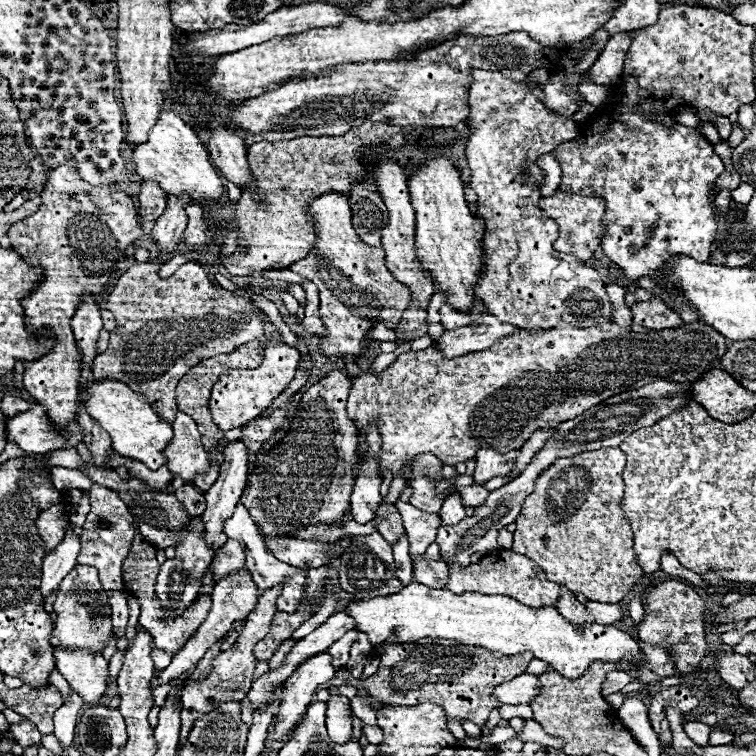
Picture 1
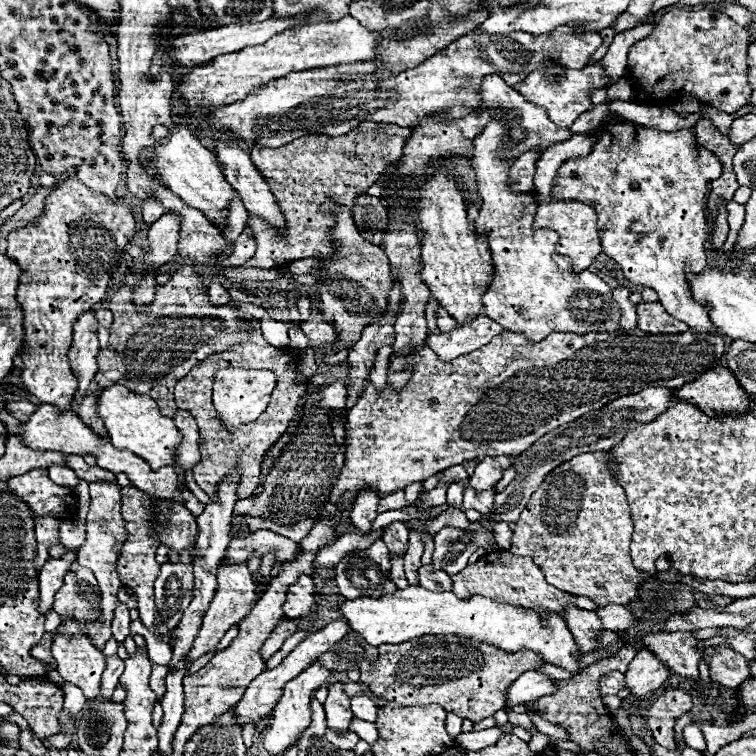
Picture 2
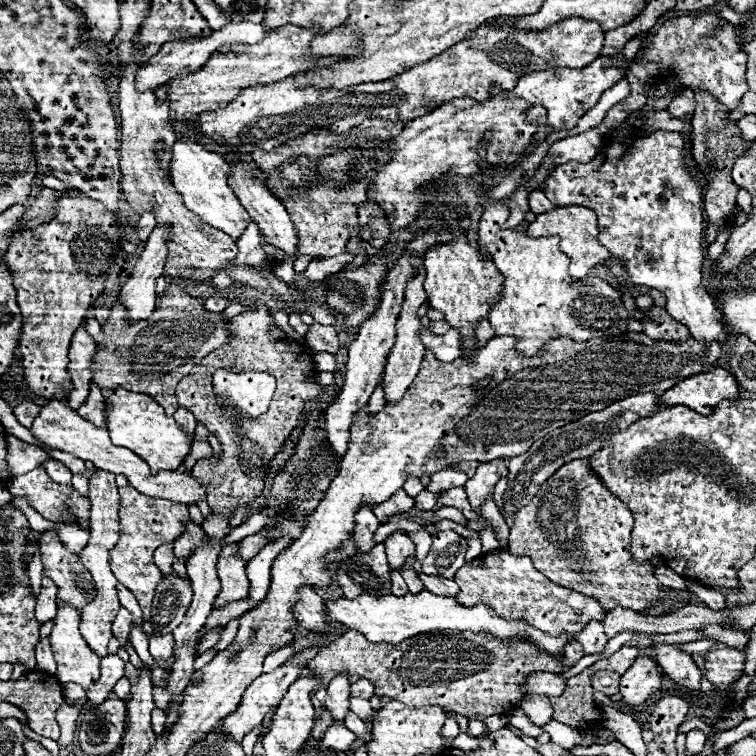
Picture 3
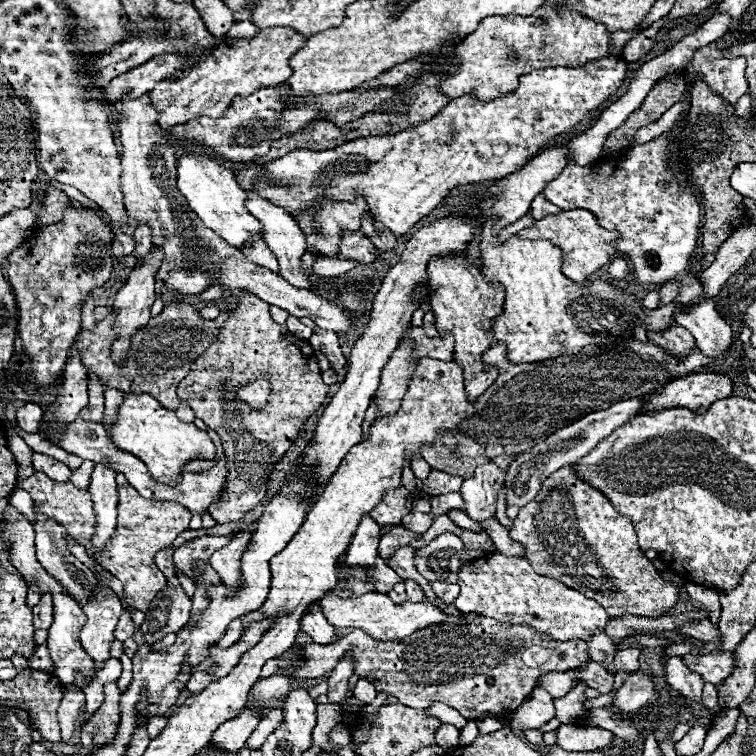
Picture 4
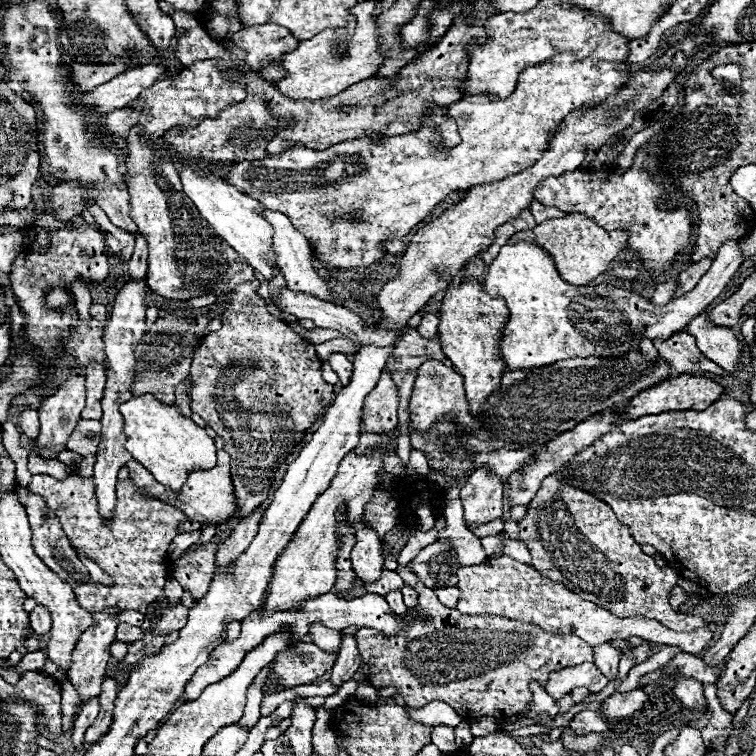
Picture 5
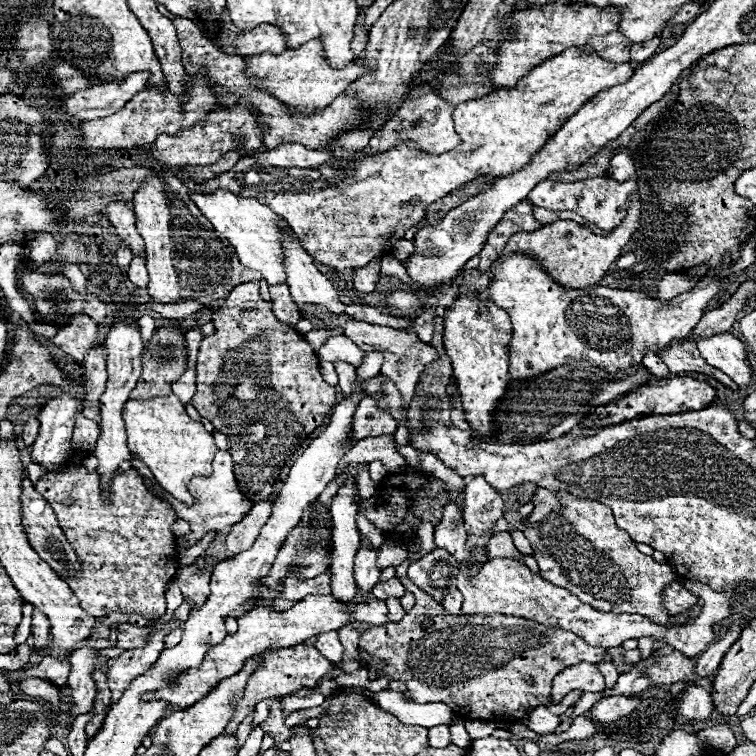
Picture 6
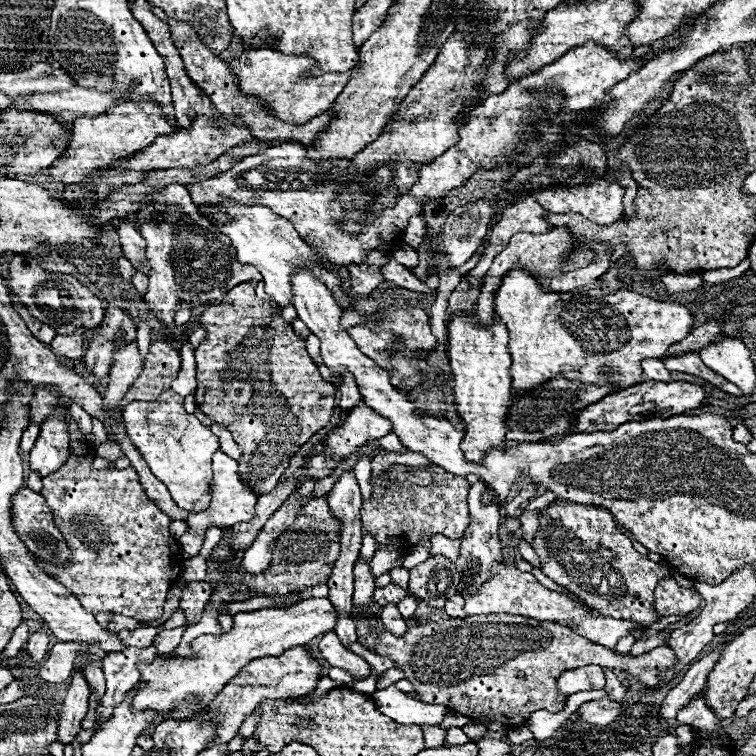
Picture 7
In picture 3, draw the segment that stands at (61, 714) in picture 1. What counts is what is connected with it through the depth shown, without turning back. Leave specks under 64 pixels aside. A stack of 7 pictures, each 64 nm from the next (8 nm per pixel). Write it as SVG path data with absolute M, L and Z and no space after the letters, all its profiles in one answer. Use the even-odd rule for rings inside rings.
M62 684L62 686L64 686L64 696L68 702L72 702L76 706L84 706L88 702L82 686L78 686L78 684Z

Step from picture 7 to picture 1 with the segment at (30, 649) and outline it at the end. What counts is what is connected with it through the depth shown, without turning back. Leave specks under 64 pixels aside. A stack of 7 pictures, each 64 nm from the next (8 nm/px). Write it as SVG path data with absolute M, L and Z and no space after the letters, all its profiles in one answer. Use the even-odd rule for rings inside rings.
M72 528L66 530L62 542L44 556L44 566L42 566L42 594L48 596L60 582L62 578L76 566L76 556L80 552L80 540L72 532Z

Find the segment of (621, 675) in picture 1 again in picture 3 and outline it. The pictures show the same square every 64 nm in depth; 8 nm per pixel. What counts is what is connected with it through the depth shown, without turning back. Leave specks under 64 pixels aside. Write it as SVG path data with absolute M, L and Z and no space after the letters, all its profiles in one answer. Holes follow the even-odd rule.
M596 672L592 676L592 686L606 696L614 696L620 692L620 674L616 672Z

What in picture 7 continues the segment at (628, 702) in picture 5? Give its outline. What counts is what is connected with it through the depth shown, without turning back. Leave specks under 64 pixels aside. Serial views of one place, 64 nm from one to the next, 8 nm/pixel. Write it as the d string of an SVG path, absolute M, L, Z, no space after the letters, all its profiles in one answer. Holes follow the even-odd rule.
M602 698L602 700L592 700L592 702L584 702L580 706L580 720L588 722L590 726L606 726L606 724L612 724L624 710L624 704L622 702L616 702L616 700L608 700L608 698Z

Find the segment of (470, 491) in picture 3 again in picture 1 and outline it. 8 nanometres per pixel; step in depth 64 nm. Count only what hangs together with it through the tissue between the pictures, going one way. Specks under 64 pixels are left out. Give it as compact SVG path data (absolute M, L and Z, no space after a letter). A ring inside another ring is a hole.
M480 448L476 454L474 480L480 484L480 482L488 482L494 476L508 474L516 464L518 452L520 450L510 450L506 454L500 454L494 448Z

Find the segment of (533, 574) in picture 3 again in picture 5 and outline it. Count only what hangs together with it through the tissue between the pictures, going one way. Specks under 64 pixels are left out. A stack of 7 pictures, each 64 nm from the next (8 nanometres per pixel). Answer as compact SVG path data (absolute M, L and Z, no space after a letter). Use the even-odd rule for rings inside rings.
M508 556L488 558L476 566L460 566L458 568L458 588L462 592L456 608L462 614L482 614L482 616L504 616L510 620L522 620L540 626L552 634L574 634L588 642L590 646L598 646L602 642L626 640L630 636L646 638L654 644L680 646L688 654L698 654L710 642L710 630L694 630L694 632L674 632L656 620L648 620L642 616L618 618L608 610L602 610L594 602L582 600L578 594L562 586L560 582L548 580L540 576L532 566L512 560Z

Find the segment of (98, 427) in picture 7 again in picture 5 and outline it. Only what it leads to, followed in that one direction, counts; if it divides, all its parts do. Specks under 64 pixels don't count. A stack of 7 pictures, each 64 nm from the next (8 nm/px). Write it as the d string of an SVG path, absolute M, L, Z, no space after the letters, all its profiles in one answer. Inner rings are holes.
M100 364L86 366L86 408L82 410L82 418L100 420L102 418L102 392L106 384L106 372Z

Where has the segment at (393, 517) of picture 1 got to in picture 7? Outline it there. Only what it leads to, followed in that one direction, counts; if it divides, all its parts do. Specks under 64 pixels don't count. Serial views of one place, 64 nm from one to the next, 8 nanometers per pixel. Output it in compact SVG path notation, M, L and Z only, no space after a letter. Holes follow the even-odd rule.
M420 598L416 600L418 610L408 620L406 634L394 636L382 630L376 638L374 652L390 658L404 672L420 702L442 704L474 722L522 726L536 710L560 712L566 696L558 694L556 678L572 668L588 664L620 668L652 688L660 684L660 672L676 666L670 646L660 646L640 656L618 654L556 622L536 622L534 618L506 614L450 618L444 610L432 608ZM302 646L286 650L274 658L258 658L258 660L250 662L246 666L246 670L242 670L242 674L238 674L230 684L224 686L224 690L216 696L214 704L210 706L210 712L218 718L218 724L220 724L212 742L214 744L230 742L238 734L244 718L248 714L252 714L254 708L262 700L296 698L296 696L304 696L304 694L312 692L316 688L316 682L320 680L322 672L324 672L324 664L318 658L314 658L308 650L304 650Z

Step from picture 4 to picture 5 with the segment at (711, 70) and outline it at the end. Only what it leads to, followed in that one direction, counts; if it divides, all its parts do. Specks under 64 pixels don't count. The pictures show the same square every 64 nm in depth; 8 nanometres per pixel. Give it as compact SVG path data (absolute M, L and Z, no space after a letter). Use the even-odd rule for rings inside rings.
M722 64L712 68L712 78L718 78L722 82L728 82L732 90L742 90L742 78L740 78L740 66L738 64Z

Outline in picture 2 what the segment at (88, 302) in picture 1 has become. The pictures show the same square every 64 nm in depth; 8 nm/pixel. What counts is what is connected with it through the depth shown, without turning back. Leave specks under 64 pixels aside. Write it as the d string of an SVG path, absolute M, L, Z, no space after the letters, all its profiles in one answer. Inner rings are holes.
M84 312L74 322L74 340L72 340L72 348L68 356L70 356L72 370L78 378L78 392L74 398L76 404L80 404L82 396L90 388L92 378L96 374L96 356L100 352L98 336L96 336L98 326L100 322L94 312Z

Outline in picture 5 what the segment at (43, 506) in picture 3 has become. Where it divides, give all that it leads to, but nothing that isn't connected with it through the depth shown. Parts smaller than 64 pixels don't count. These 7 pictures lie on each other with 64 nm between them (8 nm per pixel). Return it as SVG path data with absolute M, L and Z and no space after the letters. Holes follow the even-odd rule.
M72 472L66 480L56 480L48 474L34 474L28 490L44 498L48 508L58 516L72 546L94 560L116 580L114 588L96 584L92 580L84 582L76 590L76 598L84 610L100 612L108 606L118 606L120 610L134 608L138 612L146 612L150 602L164 596L164 582L168 578L168 570L164 568L166 552L172 538L178 534L178 526L188 520L182 510L144 496L138 488L134 488L132 480L126 480L118 482L116 486L118 502L112 524L104 526L102 516L98 514L92 478L78 478L76 472Z

